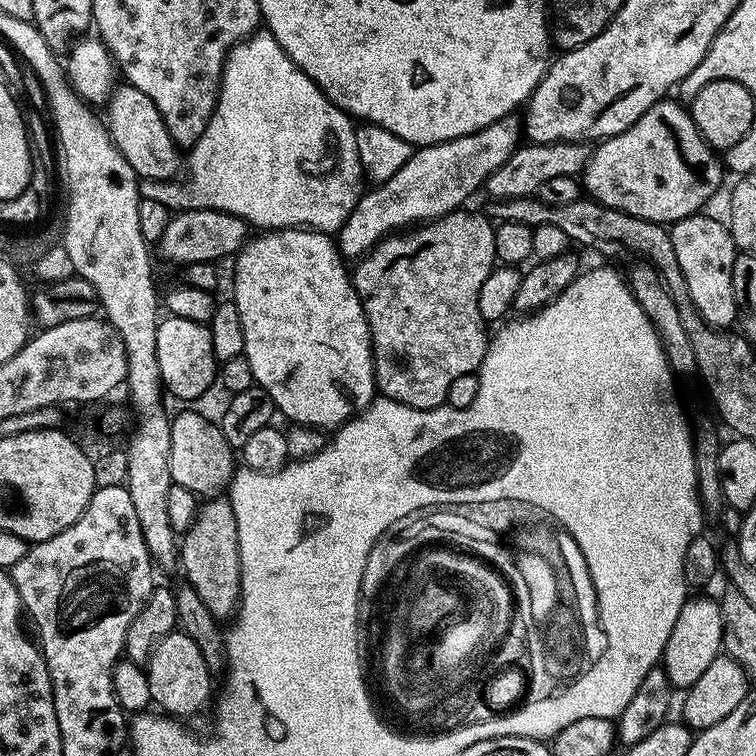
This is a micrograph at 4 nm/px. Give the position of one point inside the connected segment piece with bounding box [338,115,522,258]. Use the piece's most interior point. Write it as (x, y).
(438, 179)

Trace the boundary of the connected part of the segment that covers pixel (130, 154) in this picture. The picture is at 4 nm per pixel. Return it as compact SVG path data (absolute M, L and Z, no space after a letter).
M120 82L112 89L111 96L106 101L106 127L112 145L130 162L140 180L163 180L172 182L182 172L181 149L170 138L170 130L166 130L166 122L162 122L162 114L158 114L158 106L142 94L135 86Z

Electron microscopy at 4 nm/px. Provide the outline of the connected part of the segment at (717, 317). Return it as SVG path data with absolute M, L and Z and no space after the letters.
M697 214L687 216L671 225L670 231L674 242L674 254L678 254L678 266L686 274L686 286L690 286L690 298L698 306L698 312L711 328L728 330L736 320L738 305L734 298L732 271L738 255L738 249L732 240L732 233L723 219L715 220L712 216Z

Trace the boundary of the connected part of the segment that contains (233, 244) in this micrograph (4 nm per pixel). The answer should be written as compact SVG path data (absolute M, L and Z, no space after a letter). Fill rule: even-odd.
M186 208L171 217L158 242L160 256L172 264L219 262L223 256L235 257L250 240L250 225L242 216L219 212L213 208Z

